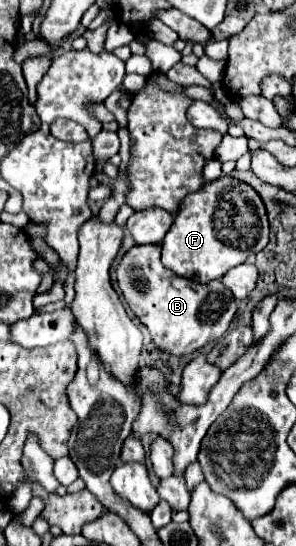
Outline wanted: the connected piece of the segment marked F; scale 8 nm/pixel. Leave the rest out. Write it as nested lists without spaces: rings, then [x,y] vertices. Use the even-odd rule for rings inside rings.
[[[221,175],[219,179],[205,183],[199,191],[193,191],[191,195],[183,197],[183,203],[179,203],[179,211],[173,219],[173,225],[161,243],[163,265],[195,283],[209,283],[213,279],[223,277],[231,267],[245,263],[249,255],[263,251],[267,243],[269,243],[269,219],[265,203],[259,197],[259,193],[251,185],[239,181],[233,175]]]

